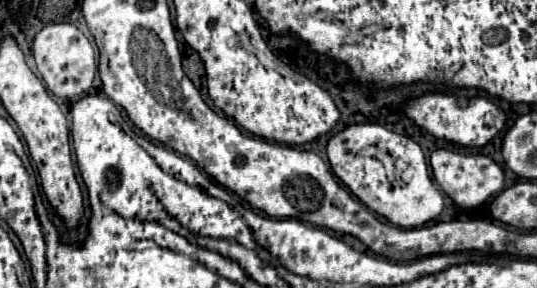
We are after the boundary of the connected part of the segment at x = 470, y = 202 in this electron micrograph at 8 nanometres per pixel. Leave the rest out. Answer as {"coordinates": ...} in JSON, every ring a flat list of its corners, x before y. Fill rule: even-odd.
{"coordinates":[[435,149,431,153,431,169,441,189,461,207,477,207,503,189,503,169,485,155,463,155,449,149]]}

